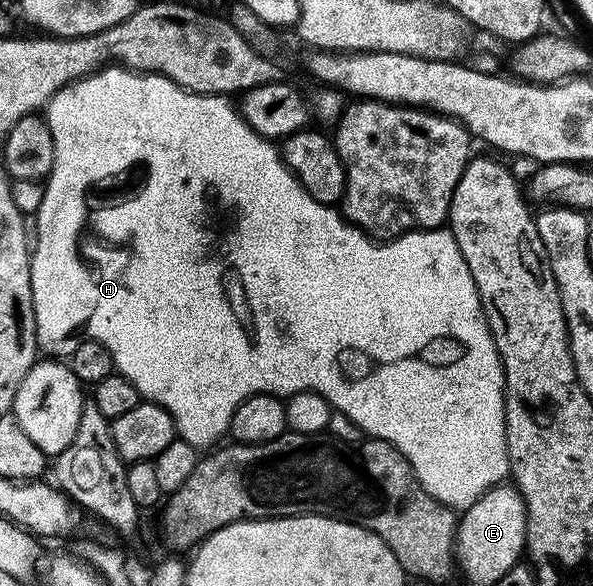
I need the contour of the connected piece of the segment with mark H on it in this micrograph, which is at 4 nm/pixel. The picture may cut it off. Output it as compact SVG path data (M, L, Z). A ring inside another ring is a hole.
M108 65L61 88L47 104L45 118L53 133L55 168L49 176L49 205L40 207L33 219L35 240L31 252L35 336L40 352L48 351L51 357L69 357L81 337L101 341L113 357L115 371L133 381L144 400L164 407L173 417L176 436L196 449L214 448L220 442L218 439L230 432L233 413L250 395L290 397L302 391L315 391L334 410L345 413L356 423L364 436L392 443L407 458L423 488L456 512L466 511L490 487L498 487L508 478L503 363L483 315L477 285L450 230L420 229L386 241L372 239L362 227L346 222L334 206L318 203L284 165L280 148L272 140L262 139L243 120L230 98L195 95L163 75ZM134 163L147 166L143 188L136 195L111 204L111 175L129 170Z

